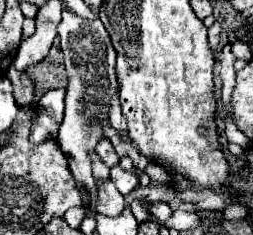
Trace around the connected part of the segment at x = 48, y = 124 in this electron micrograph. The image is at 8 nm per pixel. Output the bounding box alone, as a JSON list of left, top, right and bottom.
[30,88,64,142]

